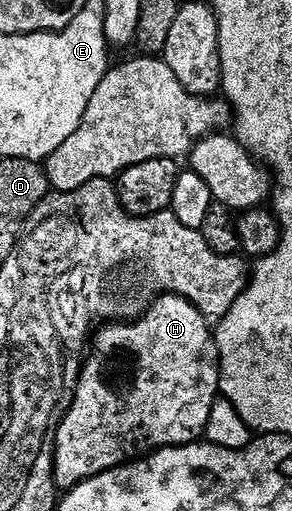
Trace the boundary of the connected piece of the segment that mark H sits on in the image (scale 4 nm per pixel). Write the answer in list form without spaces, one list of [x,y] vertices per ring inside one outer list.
[[[160,294],[151,307],[146,310],[143,317],[134,319],[122,324],[107,324],[102,327],[103,331],[99,335],[94,335],[90,343],[91,355],[87,358],[87,363],[83,366],[83,371],[78,371],[75,383],[75,399],[71,402],[69,412],[63,418],[63,423],[59,425],[59,430],[55,434],[55,485],[60,491],[72,490],[77,484],[89,480],[106,470],[112,470],[123,465],[128,459],[134,460],[157,450],[164,450],[166,446],[187,446],[190,442],[198,442],[206,435],[209,416],[213,404],[220,397],[219,389],[219,352],[215,343],[215,335],[207,318],[197,312],[197,308],[188,300],[176,294]]]

